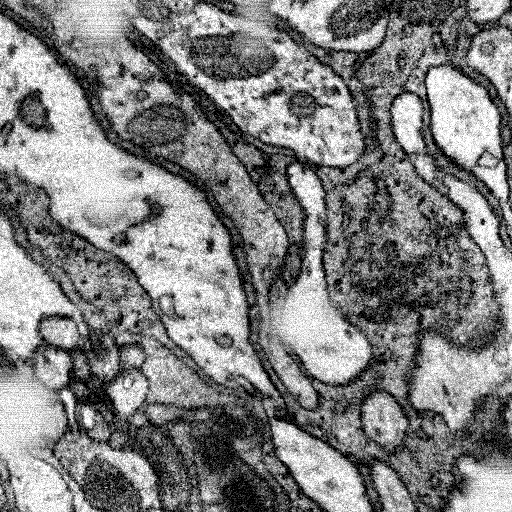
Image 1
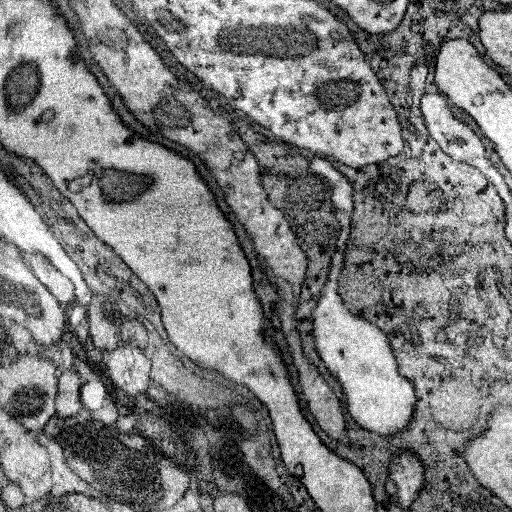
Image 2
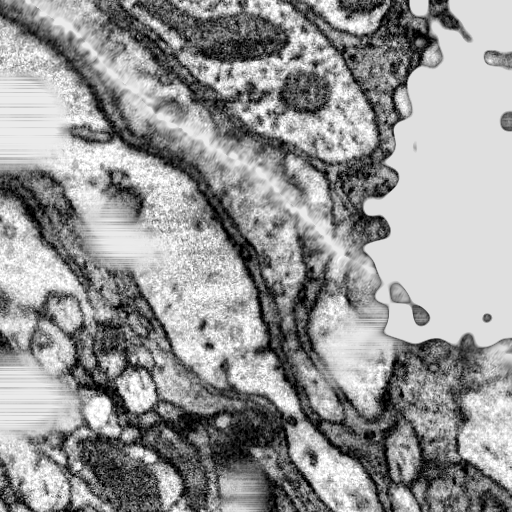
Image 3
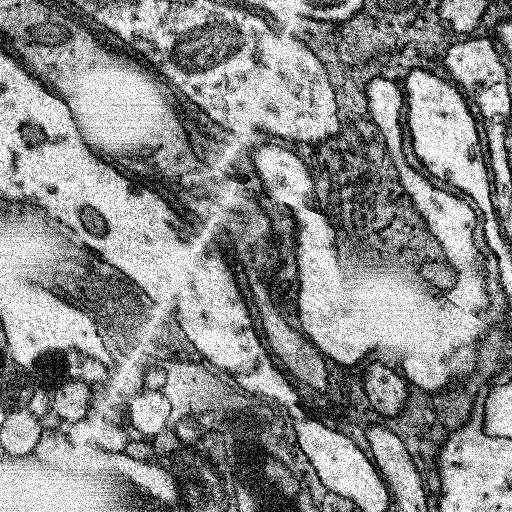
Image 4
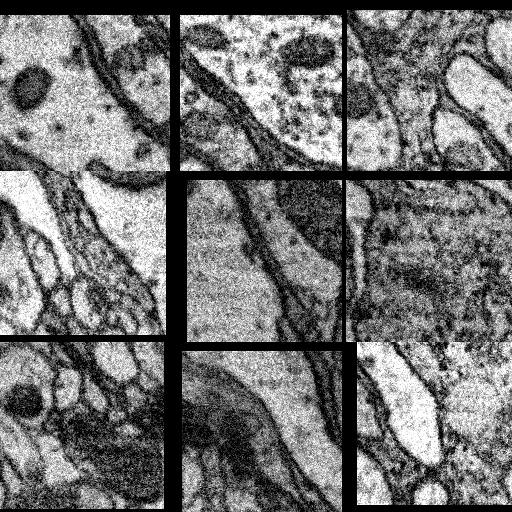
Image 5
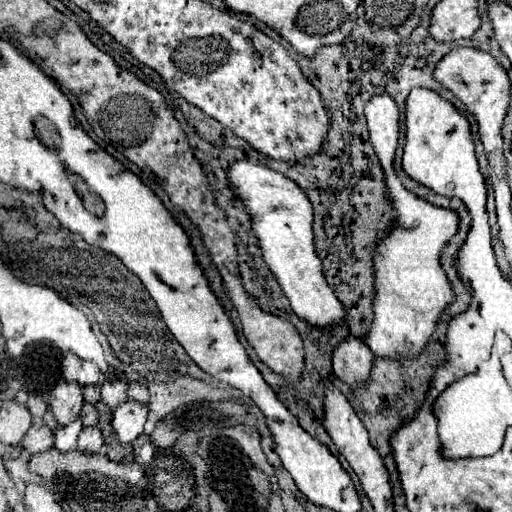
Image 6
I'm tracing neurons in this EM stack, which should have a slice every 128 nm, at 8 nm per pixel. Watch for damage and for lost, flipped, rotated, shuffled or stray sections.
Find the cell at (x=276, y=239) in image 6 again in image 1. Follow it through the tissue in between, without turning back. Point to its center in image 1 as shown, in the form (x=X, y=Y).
(x=332, y=353)

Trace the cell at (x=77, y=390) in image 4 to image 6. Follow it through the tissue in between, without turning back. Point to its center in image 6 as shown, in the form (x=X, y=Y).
(x=65, y=399)

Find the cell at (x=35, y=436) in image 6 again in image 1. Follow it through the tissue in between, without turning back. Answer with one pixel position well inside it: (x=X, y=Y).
(x=56, y=419)

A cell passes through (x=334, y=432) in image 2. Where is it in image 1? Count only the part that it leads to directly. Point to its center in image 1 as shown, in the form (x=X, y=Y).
(x=284, y=366)

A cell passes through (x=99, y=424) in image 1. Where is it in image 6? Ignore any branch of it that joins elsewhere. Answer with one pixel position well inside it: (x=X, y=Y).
(x=91, y=440)

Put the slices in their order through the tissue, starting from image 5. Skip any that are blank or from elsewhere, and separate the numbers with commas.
5, 2, 3, 1, 4, 6

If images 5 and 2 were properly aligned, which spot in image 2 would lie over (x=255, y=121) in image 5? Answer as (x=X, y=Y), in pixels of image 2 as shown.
(x=245, y=107)

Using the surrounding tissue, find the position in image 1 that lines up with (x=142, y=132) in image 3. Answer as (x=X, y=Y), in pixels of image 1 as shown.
(x=143, y=131)

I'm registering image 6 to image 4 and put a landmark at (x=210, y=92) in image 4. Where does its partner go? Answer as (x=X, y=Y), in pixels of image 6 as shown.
(x=217, y=94)

